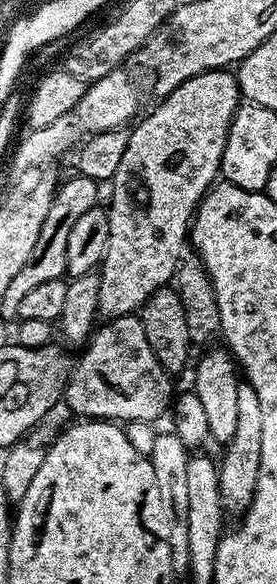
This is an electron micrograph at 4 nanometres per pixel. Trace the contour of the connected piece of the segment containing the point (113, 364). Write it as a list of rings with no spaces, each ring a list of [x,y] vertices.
[[[126,315],[102,325],[91,335],[71,382],[63,389],[64,404],[73,415],[88,420],[155,423],[173,403],[173,379],[156,360],[141,319]]]

